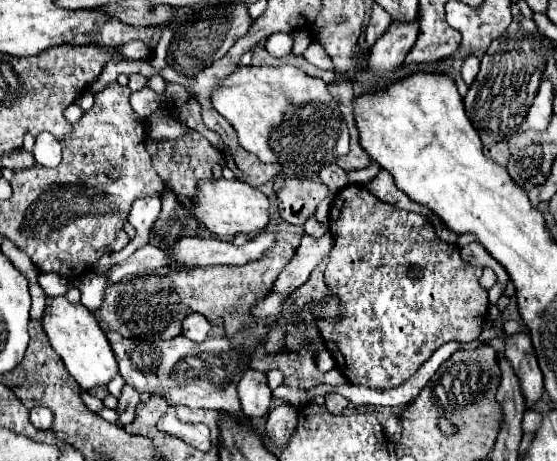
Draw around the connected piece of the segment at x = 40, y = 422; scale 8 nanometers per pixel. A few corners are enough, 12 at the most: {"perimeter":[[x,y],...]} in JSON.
{"perimeter":[[33,407],[31,423],[37,429],[51,429],[53,415],[47,407]]}

